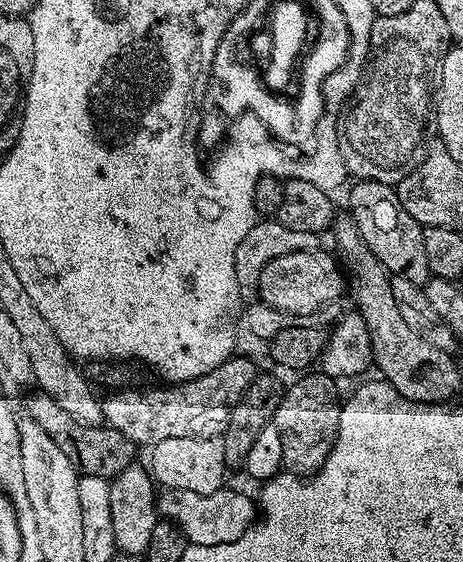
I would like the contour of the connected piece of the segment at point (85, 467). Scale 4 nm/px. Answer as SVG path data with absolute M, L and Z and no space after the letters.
M39 389L33 390L32 393L33 395L28 399L27 416L42 429L46 429L46 433L50 433L54 445L58 445L58 449L62 449L62 453L70 457L70 461L80 475L93 475L111 481L118 473L122 473L122 469L133 466L135 459L132 458L135 457L136 451L138 452L137 444L122 437L118 429L107 425L98 427L82 425L74 421L74 417L70 417L70 413L66 413L66 409L62 409L62 405L54 401L54 397Z

